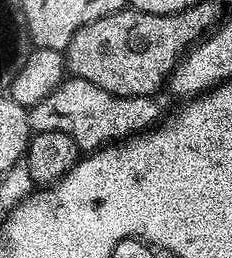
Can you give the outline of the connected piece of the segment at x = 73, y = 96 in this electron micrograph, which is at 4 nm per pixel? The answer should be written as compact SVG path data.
M74 76L62 80L47 98L35 102L27 111L29 114L29 131L58 132L67 134L77 144L82 153L96 152L107 144L126 140L138 132L147 132L162 119L161 108L153 96L116 96L107 90L99 90L95 82L87 82Z

